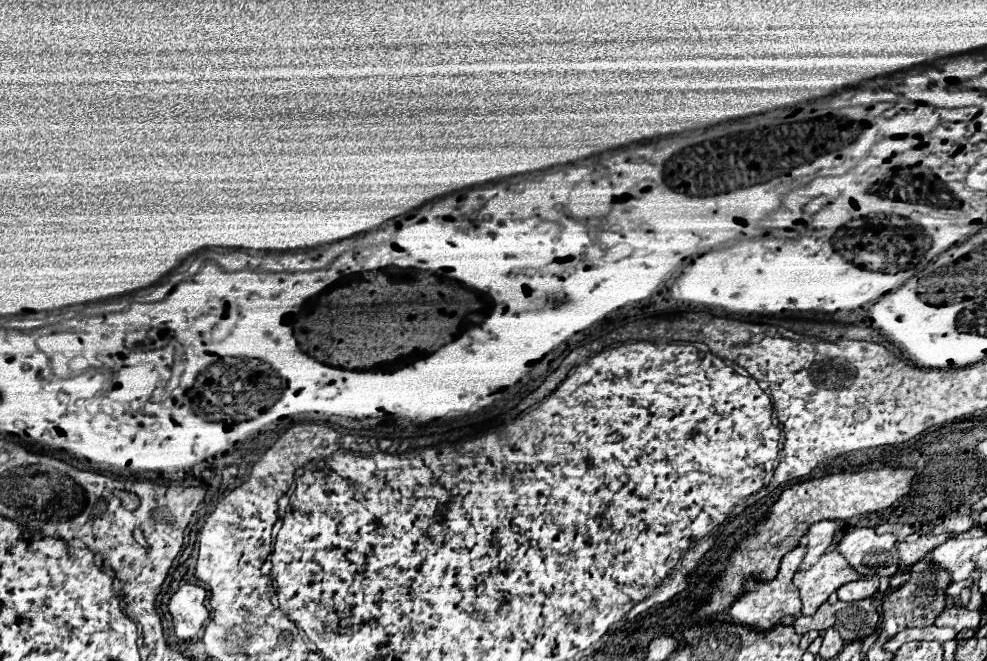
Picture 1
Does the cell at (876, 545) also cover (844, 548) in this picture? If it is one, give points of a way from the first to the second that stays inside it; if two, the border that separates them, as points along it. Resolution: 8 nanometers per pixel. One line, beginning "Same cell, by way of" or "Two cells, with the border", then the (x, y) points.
Same cell, by way of (861, 542)

